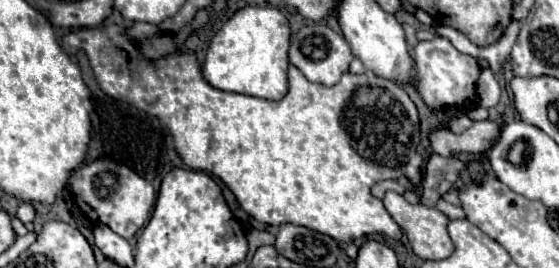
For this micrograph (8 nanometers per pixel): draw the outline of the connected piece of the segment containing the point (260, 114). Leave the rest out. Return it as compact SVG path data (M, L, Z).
M117 25L71 31L63 37L61 47L69 55L79 49L87 53L103 93L159 117L171 131L175 149L185 165L219 177L235 193L243 211L253 219L265 225L303 225L333 237L337 243L351 243L369 235L401 239L403 229L387 213L383 201L371 195L371 187L379 181L397 181L399 177L407 177L417 185L423 177L417 107L397 83L371 73L345 73L335 87L325 87L307 81L295 65L289 65L289 93L281 101L267 101L211 87L203 79L197 59L191 53L167 55L159 61L143 59L139 47L127 39L123 29Z

